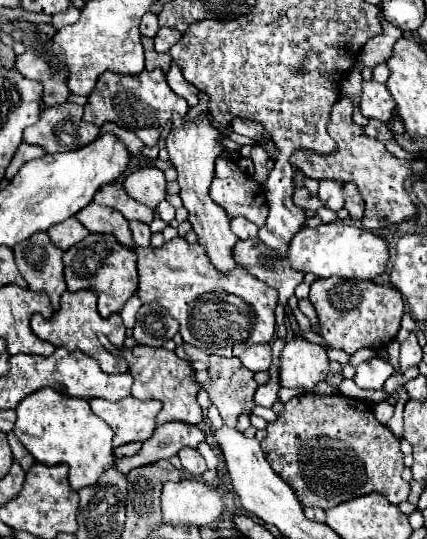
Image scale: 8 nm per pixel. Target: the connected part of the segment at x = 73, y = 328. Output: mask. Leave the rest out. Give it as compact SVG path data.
M79 290L79 292L65 292L61 298L61 308L47 320L41 314L35 314L31 318L31 330L41 338L51 342L53 346L67 346L69 350L81 350L89 356L93 356L101 370L107 374L121 374L127 372L127 360L121 356L113 356L103 348L103 344L97 340L97 334L105 334L113 346L123 348L125 340L125 326L119 314L101 318L97 312L97 294L93 290Z

